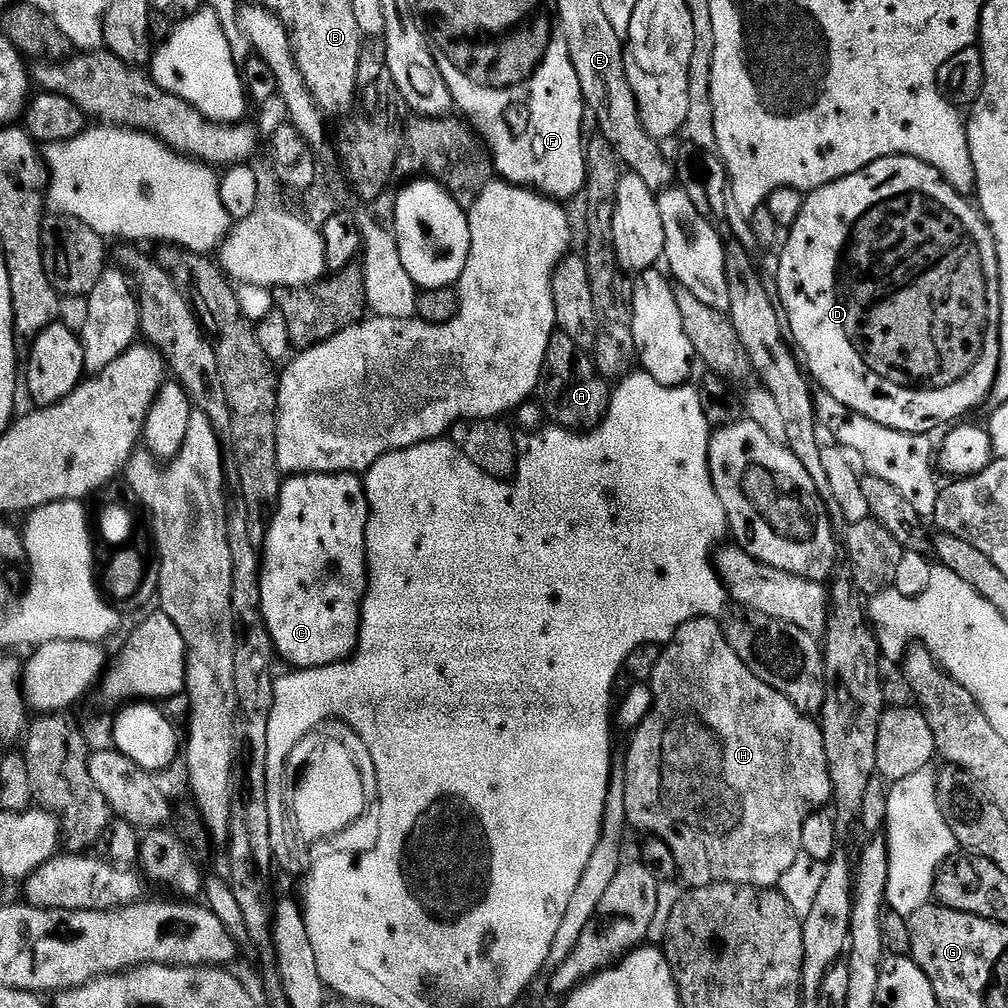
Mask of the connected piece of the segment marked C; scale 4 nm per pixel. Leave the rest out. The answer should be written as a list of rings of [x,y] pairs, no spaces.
[[[309,472],[302,476],[289,475],[287,479],[280,485],[280,501],[276,504],[276,510],[272,513],[272,524],[268,527],[268,533],[264,539],[264,547],[262,549],[262,559],[260,562],[260,585],[262,586],[262,614],[268,623],[268,629],[272,635],[272,645],[277,650],[279,659],[284,659],[286,663],[292,664],[293,669],[303,670],[306,668],[325,668],[331,664],[341,663],[353,655],[356,651],[357,644],[360,643],[360,611],[364,605],[364,595],[368,589],[368,551],[366,550],[366,534],[365,530],[368,529],[368,495],[364,489],[363,479],[359,475],[351,472]]]

